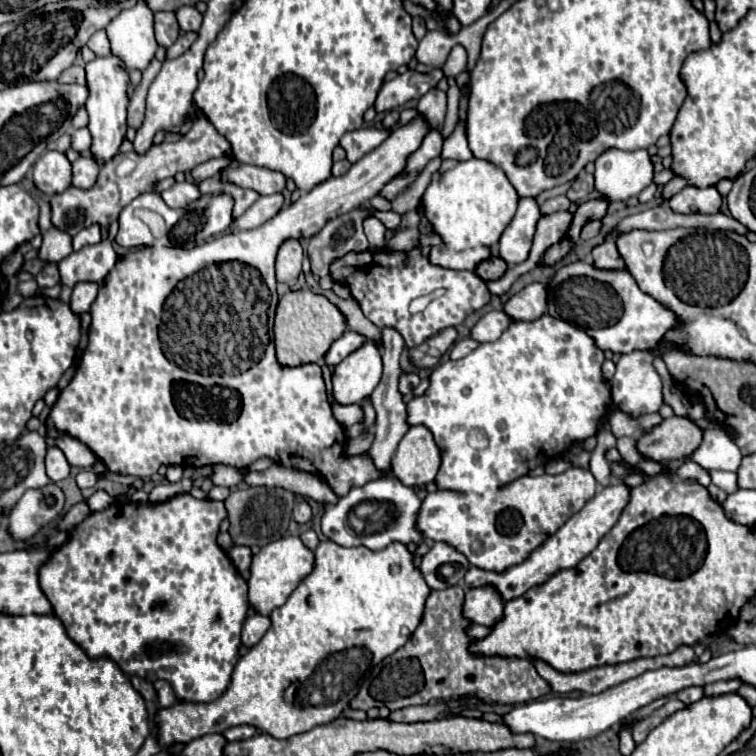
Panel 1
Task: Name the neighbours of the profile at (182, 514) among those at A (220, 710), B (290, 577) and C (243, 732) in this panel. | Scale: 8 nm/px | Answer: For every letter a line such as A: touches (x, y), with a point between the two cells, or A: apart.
A: touches (220, 695)
B: touches (246, 594)
C: apart

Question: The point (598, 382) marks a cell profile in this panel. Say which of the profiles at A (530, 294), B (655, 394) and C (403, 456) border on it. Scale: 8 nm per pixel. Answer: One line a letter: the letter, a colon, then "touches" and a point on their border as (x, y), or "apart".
A: touches (528, 320)
B: touches (610, 393)
C: touches (435, 443)

